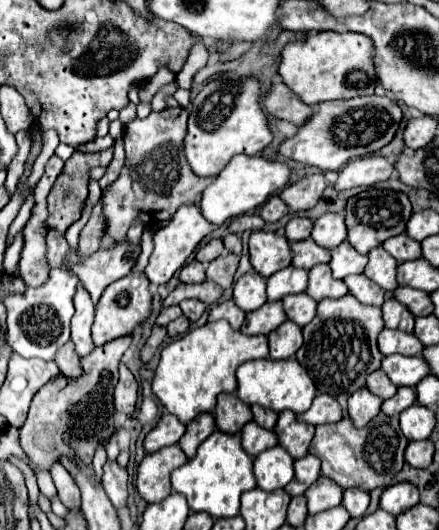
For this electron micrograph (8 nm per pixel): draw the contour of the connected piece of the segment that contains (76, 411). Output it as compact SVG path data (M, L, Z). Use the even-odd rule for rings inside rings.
M125 336L95 348L93 354L81 358L83 374L79 378L69 380L65 376L57 376L33 396L27 420L19 428L19 442L29 462L37 470L51 470L51 466L59 462L59 456L69 456L71 460L91 464L97 446L113 436L113 390L119 378L117 366L129 344L131 336Z

